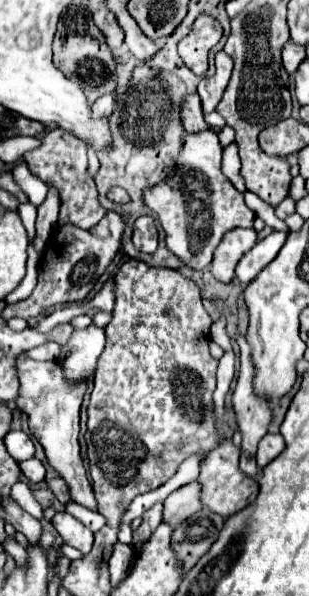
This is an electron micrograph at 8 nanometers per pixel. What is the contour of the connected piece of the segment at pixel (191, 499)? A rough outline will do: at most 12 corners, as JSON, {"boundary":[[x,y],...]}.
{"boundary":[[197,481],[183,485],[163,501],[163,523],[179,525],[195,515]]}

